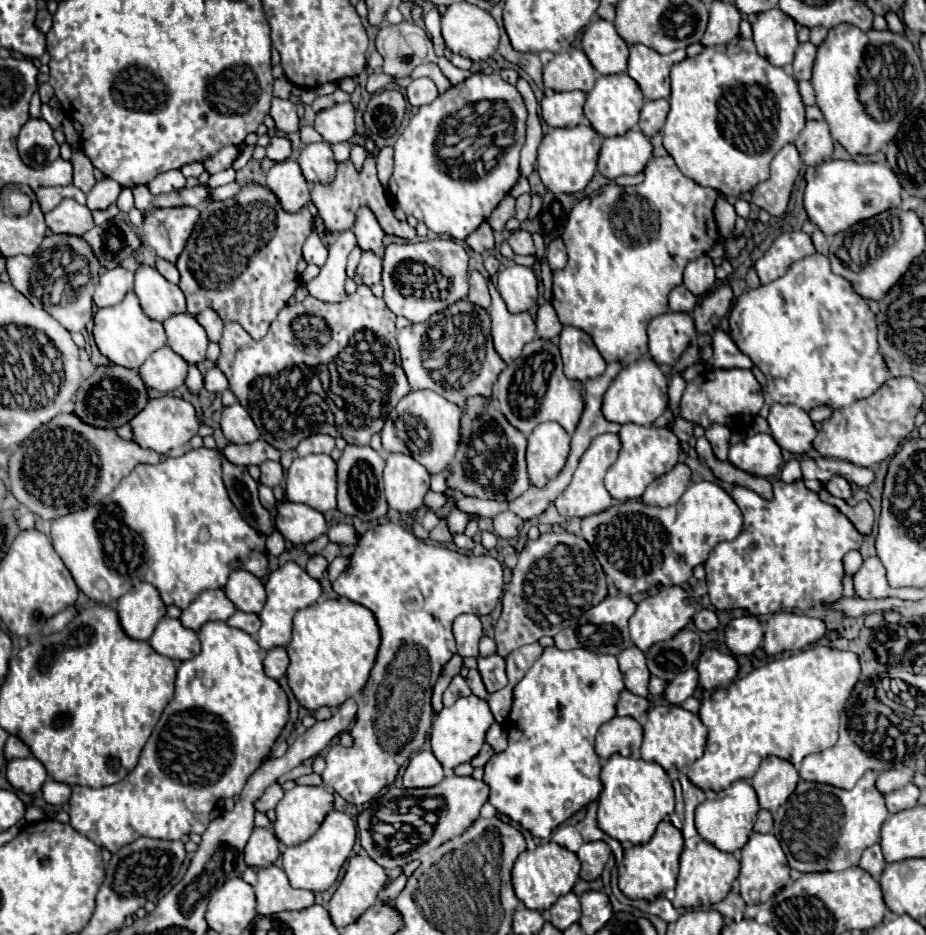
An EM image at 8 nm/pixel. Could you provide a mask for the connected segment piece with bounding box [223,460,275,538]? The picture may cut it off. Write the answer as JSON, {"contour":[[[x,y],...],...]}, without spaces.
{"contour":[[[223,460],[223,482],[229,492],[231,502],[235,504],[235,508],[239,510],[243,520],[251,528],[255,528],[261,536],[265,536],[265,538],[271,536],[275,530],[271,512],[267,508],[263,508],[263,504],[259,502],[257,482],[251,478],[247,468],[227,464],[227,460]]]}

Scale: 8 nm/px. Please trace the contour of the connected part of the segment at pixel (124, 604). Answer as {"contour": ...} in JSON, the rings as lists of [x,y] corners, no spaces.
{"contour":[[[139,582],[123,594],[115,610],[123,632],[133,640],[149,640],[157,622],[165,616],[165,604],[159,600],[159,592],[147,582]]]}

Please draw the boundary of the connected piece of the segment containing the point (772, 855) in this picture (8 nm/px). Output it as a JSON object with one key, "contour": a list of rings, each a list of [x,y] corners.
{"contour":[[[751,834],[749,842],[741,850],[741,870],[737,880],[741,886],[741,896],[747,904],[765,902],[775,890],[783,888],[789,882],[789,864],[779,840],[773,834]]]}

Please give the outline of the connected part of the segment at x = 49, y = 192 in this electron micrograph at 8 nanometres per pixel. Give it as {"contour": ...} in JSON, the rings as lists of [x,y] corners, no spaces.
{"contour":[[[73,184],[55,186],[55,188],[39,188],[35,194],[37,194],[37,202],[39,202],[43,214],[51,212],[63,198],[73,198],[79,204],[85,204],[85,194],[79,188],[75,188]]]}

